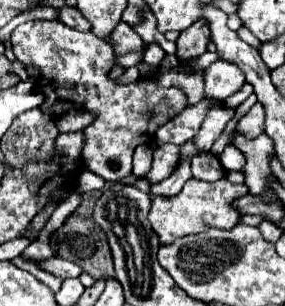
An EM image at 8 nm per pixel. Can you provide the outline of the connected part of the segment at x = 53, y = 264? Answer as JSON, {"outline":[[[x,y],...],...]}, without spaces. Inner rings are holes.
{"outline":[[[49,257],[49,259],[43,259],[43,261],[35,261],[39,267],[43,267],[45,271],[49,271],[49,273],[53,273],[55,277],[61,277],[61,279],[65,279],[65,277],[77,277],[77,275],[81,275],[81,267],[77,267],[75,263],[71,263],[71,261],[65,261],[65,259],[61,259],[61,257]]]}

